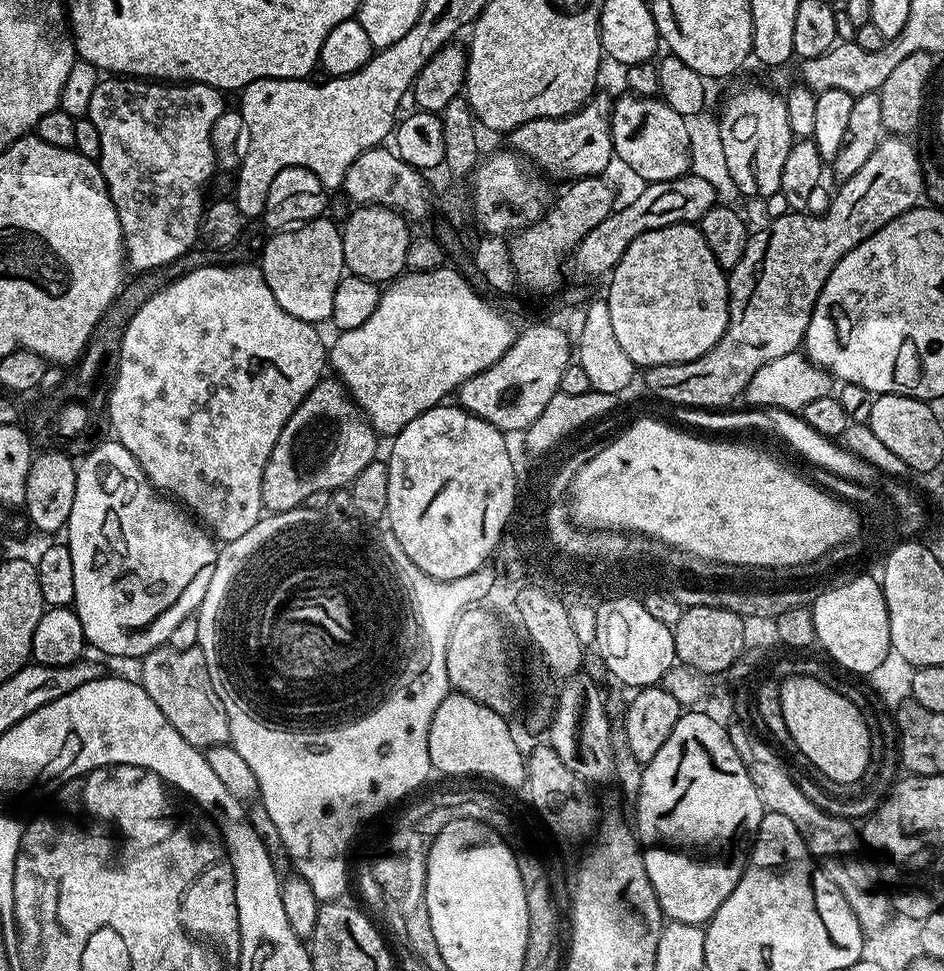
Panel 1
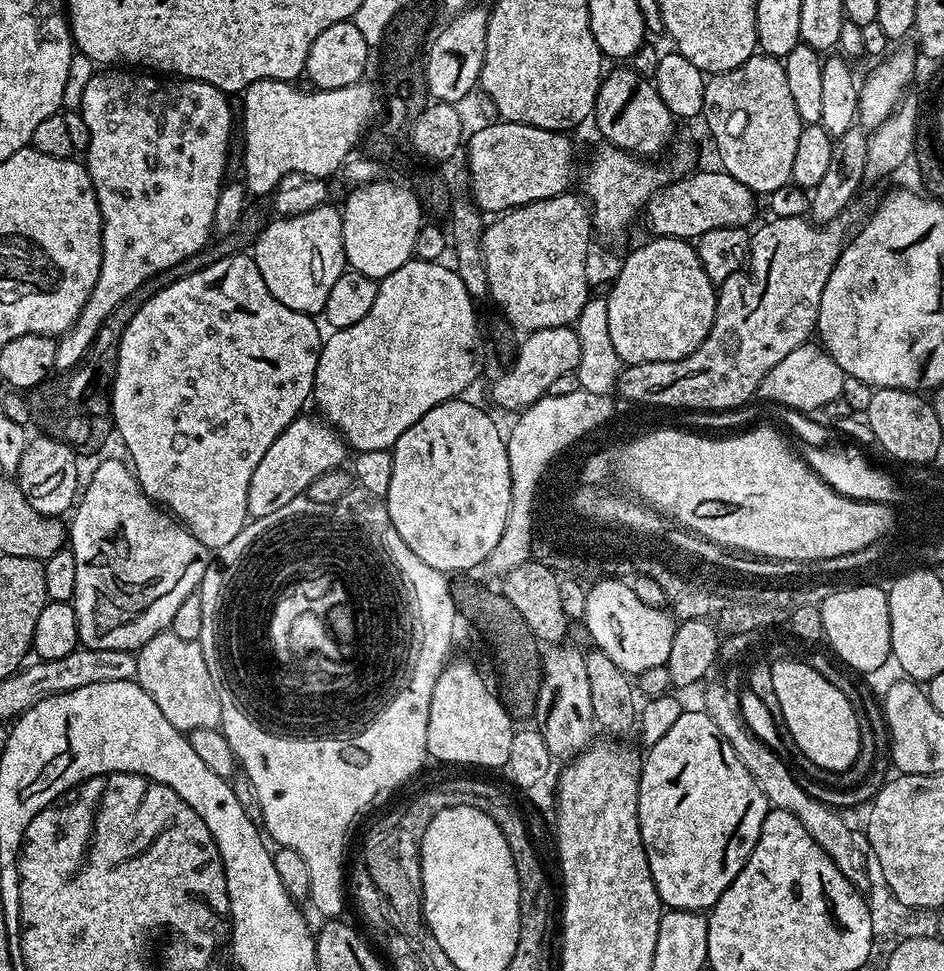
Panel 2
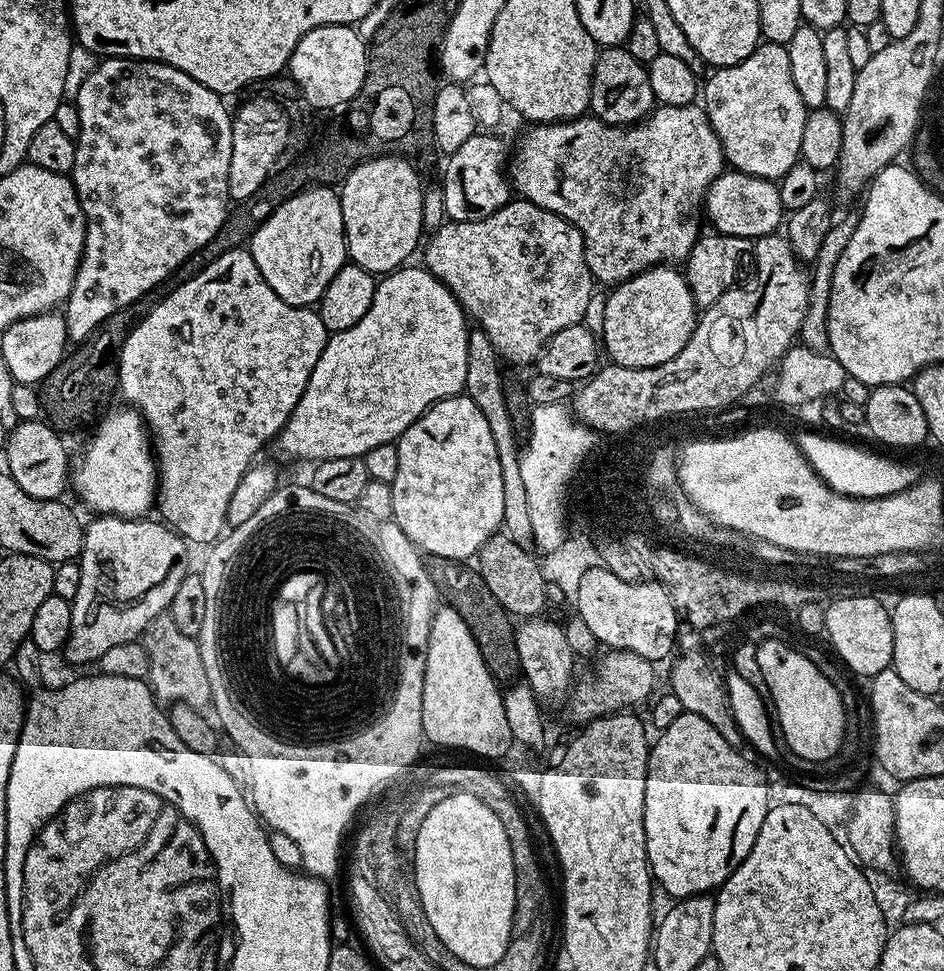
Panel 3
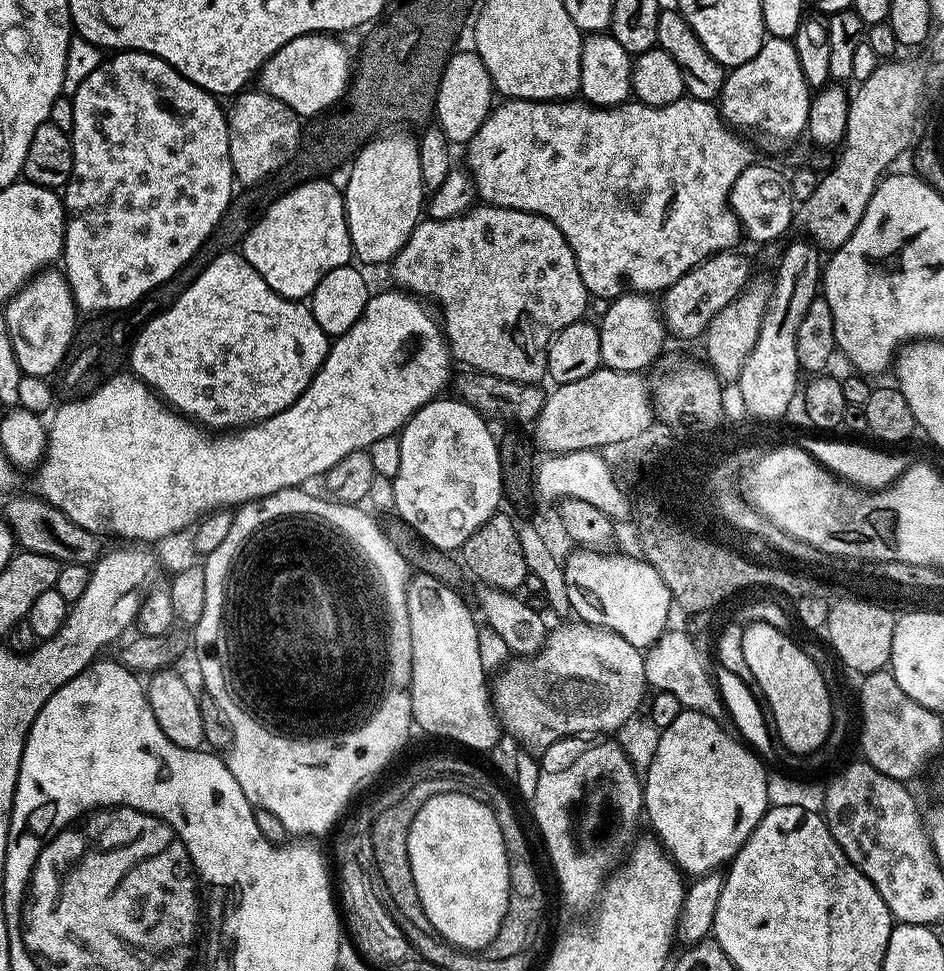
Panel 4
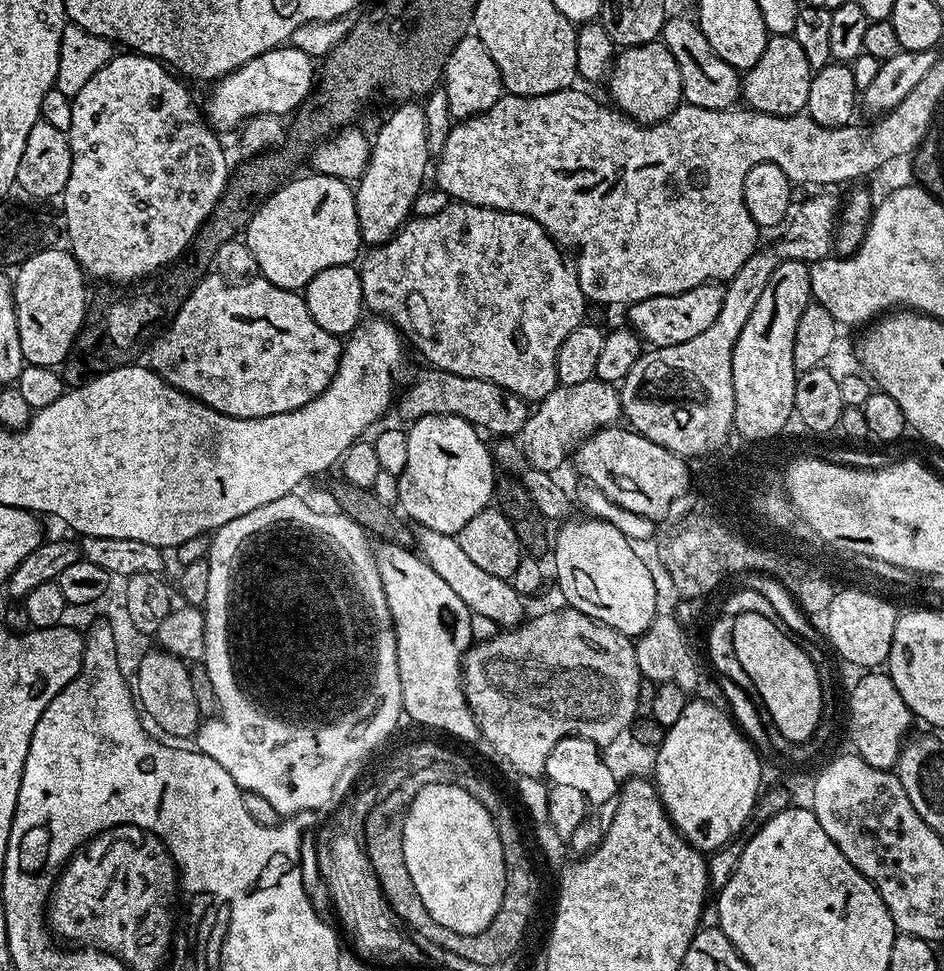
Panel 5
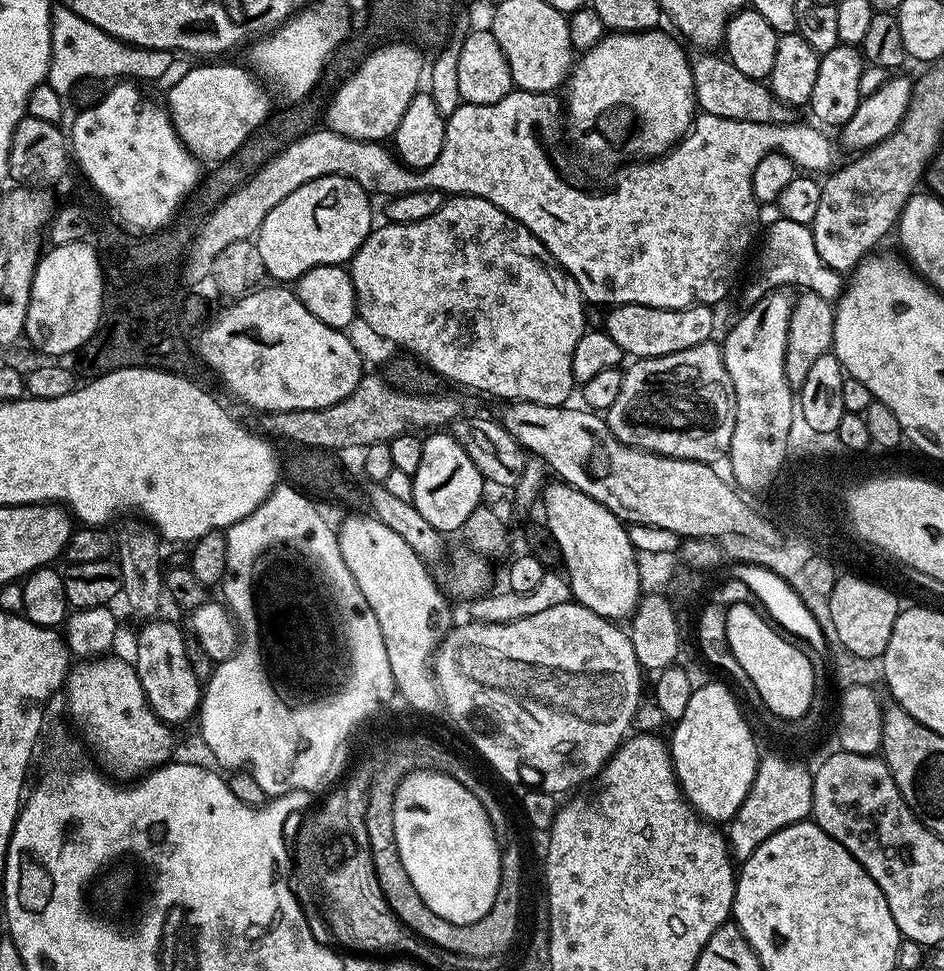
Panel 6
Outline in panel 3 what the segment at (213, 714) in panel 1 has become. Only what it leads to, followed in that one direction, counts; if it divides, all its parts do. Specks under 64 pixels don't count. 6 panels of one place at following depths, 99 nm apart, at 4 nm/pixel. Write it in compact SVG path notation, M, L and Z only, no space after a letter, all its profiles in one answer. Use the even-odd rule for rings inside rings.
M167 614L154 618L146 626L142 643L148 655L147 683L150 685L157 701L172 704L189 704L192 708L203 709L212 699L210 678L206 678L206 666L202 666L202 654L197 637L182 634L174 626L174 618Z

